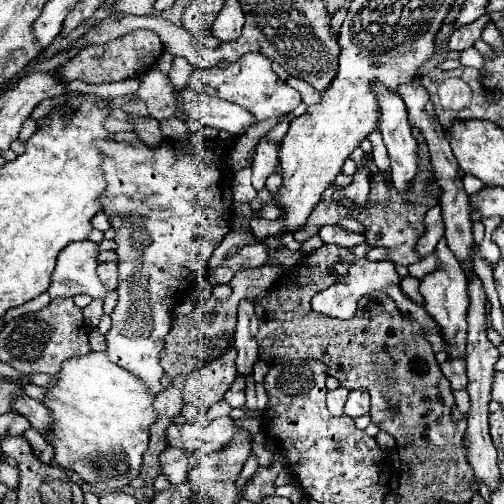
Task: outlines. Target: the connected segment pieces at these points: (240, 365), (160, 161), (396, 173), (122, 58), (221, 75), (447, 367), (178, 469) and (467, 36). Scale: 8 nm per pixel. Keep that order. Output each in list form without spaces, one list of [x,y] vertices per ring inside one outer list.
[[[244,298],[238,304],[238,326],[236,326],[236,350],[238,350],[236,368],[238,372],[242,372],[242,376],[248,376],[252,372],[252,364],[258,360],[256,332],[258,332],[258,318],[254,314],[254,302],[250,298]]]
[[[200,132],[196,134],[188,134],[186,140],[164,140],[158,148],[148,148],[144,142],[136,140],[136,142],[116,142],[116,140],[96,140],[96,148],[102,152],[102,174],[104,174],[104,180],[106,180],[106,188],[102,192],[102,196],[98,196],[98,202],[102,206],[102,212],[108,216],[110,224],[112,224],[112,230],[116,232],[114,240],[118,244],[116,248],[116,254],[118,254],[118,304],[114,308],[114,312],[110,314],[112,318],[112,328],[108,330],[106,334],[106,342],[108,342],[108,356],[114,364],[122,366],[124,370],[132,372],[136,378],[140,378],[148,392],[150,394],[158,394],[162,390],[162,384],[160,384],[160,378],[164,374],[162,366],[160,366],[160,350],[164,348],[164,336],[170,332],[170,326],[172,326],[172,310],[174,306],[182,300],[182,292],[184,292],[184,286],[186,282],[190,282],[196,274],[200,274],[202,270],[206,272],[208,270],[208,262],[210,262],[210,256],[214,252],[214,248],[222,242],[222,238],[230,232],[230,218],[232,218],[232,190],[230,190],[230,176],[232,172],[228,170],[226,166],[226,152],[232,148],[232,144],[242,136],[244,132],[240,132],[238,136],[230,136],[228,140],[212,140]]]
[[[374,80],[372,82],[372,92],[376,94],[378,98],[378,128],[382,132],[382,140],[384,140],[384,146],[388,148],[388,158],[390,158],[390,168],[392,168],[392,182],[394,182],[394,188],[398,192],[406,192],[410,188],[410,182],[416,174],[416,168],[418,168],[418,156],[414,154],[416,148],[418,148],[418,142],[416,138],[412,136],[412,130],[410,130],[410,124],[408,124],[408,114],[406,114],[406,104],[402,102],[402,98],[396,94],[396,92],[390,92],[380,80]]]
[[[134,30],[106,46],[84,46],[76,56],[66,60],[56,68],[56,76],[62,84],[72,80],[82,80],[88,84],[102,84],[102,82],[118,82],[126,78],[140,78],[148,70],[152,70],[158,58],[164,52],[164,44],[160,36],[152,30]]]
[[[246,54],[228,68],[195,69],[187,86],[198,93],[204,92],[208,96],[216,96],[238,106],[242,104],[242,108],[246,108],[256,122],[268,118],[280,118],[292,112],[300,102],[300,94],[274,74],[270,60],[262,54]]]
[[[448,358],[448,360],[444,360],[444,362],[440,364],[440,370],[442,370],[442,374],[448,378],[448,382],[452,384],[452,390],[466,388],[468,378],[466,378],[466,362],[464,362],[464,360]]]
[[[172,448],[160,454],[160,474],[164,474],[170,484],[184,482],[186,468],[188,468],[188,452]]]
[[[484,14],[484,16],[480,16],[476,22],[468,24],[466,28],[454,30],[454,34],[452,34],[450,40],[448,40],[448,48],[450,48],[450,50],[466,50],[466,48],[470,48],[470,46],[480,38],[482,28],[486,26],[488,20],[490,20],[490,18]]]

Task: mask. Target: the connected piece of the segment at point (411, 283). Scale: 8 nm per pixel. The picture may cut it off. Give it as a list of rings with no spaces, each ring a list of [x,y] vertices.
[[[412,276],[402,278],[402,282],[400,282],[402,292],[404,292],[412,302],[416,302],[416,304],[422,306],[424,302],[422,302],[422,296],[420,296],[420,292],[418,292],[418,286],[420,286],[420,280],[418,280],[418,278],[412,278]]]

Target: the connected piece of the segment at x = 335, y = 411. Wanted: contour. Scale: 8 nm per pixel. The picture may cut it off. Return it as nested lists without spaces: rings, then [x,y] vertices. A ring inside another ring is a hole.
[[[336,388],[336,390],[330,390],[328,396],[326,396],[326,406],[328,406],[328,410],[332,412],[332,416],[342,416],[342,414],[344,414],[344,402],[346,402],[348,390],[344,392],[344,396],[342,396],[340,392],[342,392],[342,390]],[[330,396],[332,396],[332,398],[330,398]]]

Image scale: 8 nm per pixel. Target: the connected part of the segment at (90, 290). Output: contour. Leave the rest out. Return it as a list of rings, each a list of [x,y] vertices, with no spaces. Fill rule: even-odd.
[[[90,240],[72,242],[60,254],[56,262],[56,270],[50,282],[50,296],[76,296],[76,294],[90,294],[92,298],[106,298],[106,288],[96,276],[96,256],[98,246]]]

